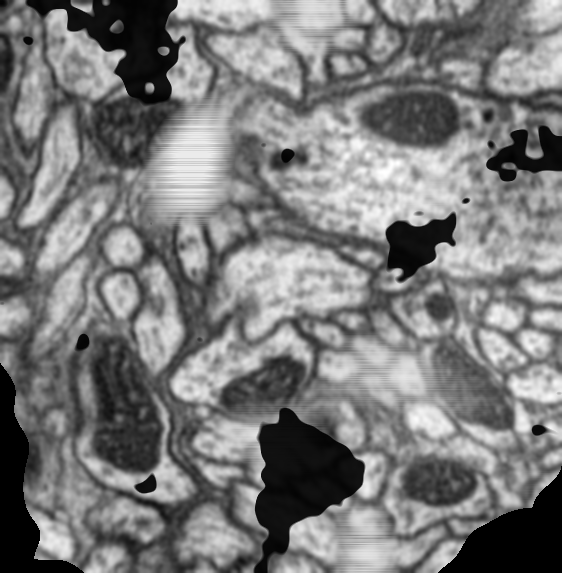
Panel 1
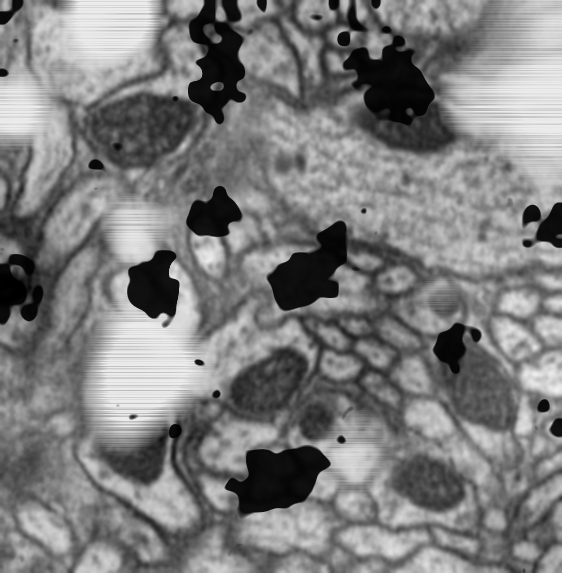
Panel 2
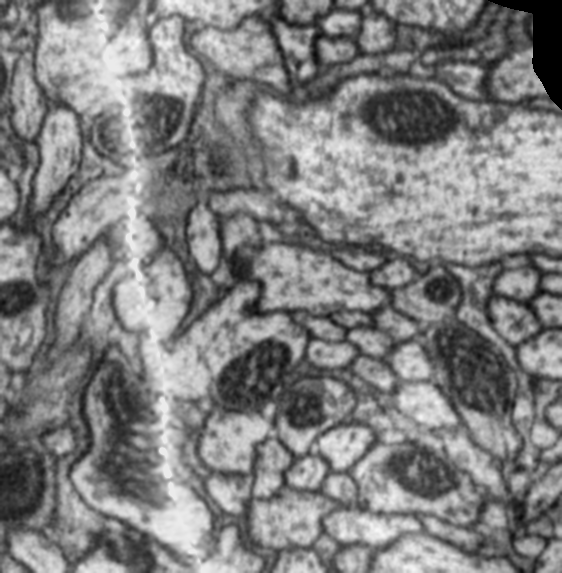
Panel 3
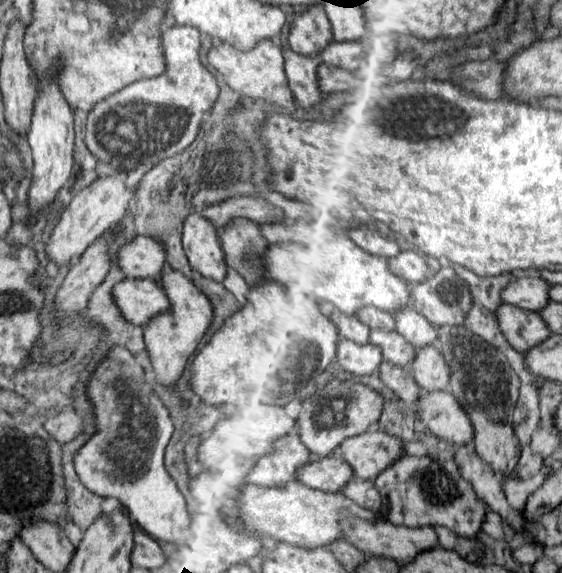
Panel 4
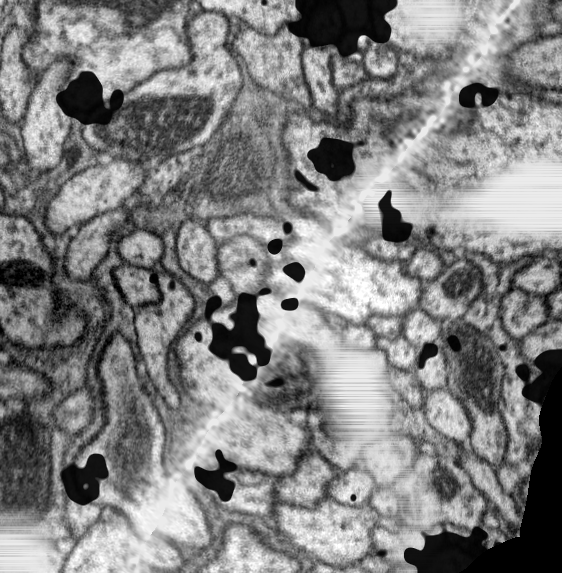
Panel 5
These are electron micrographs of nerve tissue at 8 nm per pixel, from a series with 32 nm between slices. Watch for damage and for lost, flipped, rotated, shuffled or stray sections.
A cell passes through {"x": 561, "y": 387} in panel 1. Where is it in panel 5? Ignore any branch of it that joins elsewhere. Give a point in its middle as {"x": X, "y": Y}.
{"x": 561, "y": 344}

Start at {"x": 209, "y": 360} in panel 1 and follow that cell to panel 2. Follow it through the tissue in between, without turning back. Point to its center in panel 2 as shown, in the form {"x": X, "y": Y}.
{"x": 256, "y": 370}

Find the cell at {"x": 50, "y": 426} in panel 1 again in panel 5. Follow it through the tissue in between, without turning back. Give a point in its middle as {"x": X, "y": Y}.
{"x": 77, "y": 411}

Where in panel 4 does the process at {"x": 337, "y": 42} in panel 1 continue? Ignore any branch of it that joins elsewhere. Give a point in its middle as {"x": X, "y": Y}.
{"x": 341, "y": 55}

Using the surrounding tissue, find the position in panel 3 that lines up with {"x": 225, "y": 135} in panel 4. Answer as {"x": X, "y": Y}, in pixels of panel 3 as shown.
{"x": 222, "y": 125}

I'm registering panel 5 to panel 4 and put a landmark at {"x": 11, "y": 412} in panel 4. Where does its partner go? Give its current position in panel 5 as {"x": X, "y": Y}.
{"x": 18, "y": 394}

